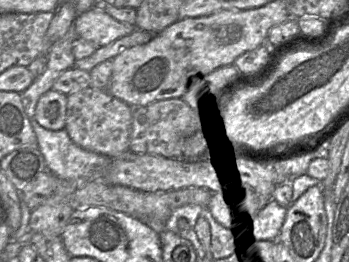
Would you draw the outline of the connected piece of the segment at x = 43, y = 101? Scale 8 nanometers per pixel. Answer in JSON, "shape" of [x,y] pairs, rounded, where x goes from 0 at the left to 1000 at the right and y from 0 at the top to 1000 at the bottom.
{"shape":[[[140,344],[109,382],[100,412],[100,458],[115,481],[149,500],[186,492],[192,363]]]}

